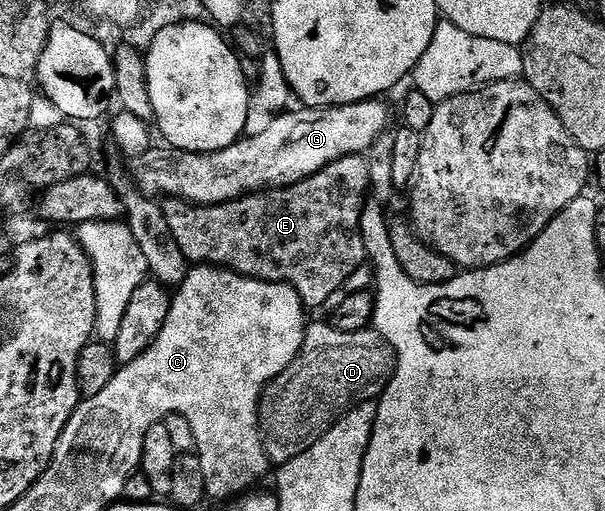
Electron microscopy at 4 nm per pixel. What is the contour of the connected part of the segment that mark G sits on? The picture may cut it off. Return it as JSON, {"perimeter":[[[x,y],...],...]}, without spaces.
{"perimeter":[[[372,99],[356,105],[338,105],[332,109],[308,109],[298,107],[292,113],[283,113],[275,117],[260,133],[244,136],[229,147],[212,153],[190,153],[184,149],[153,147],[145,155],[130,158],[134,184],[148,195],[160,195],[164,198],[180,197],[190,205],[220,205],[226,201],[236,201],[248,193],[261,193],[268,189],[284,189],[287,185],[301,183],[301,179],[313,176],[342,157],[354,157],[366,154],[382,133],[388,132],[391,113],[387,110],[386,100]]]}

